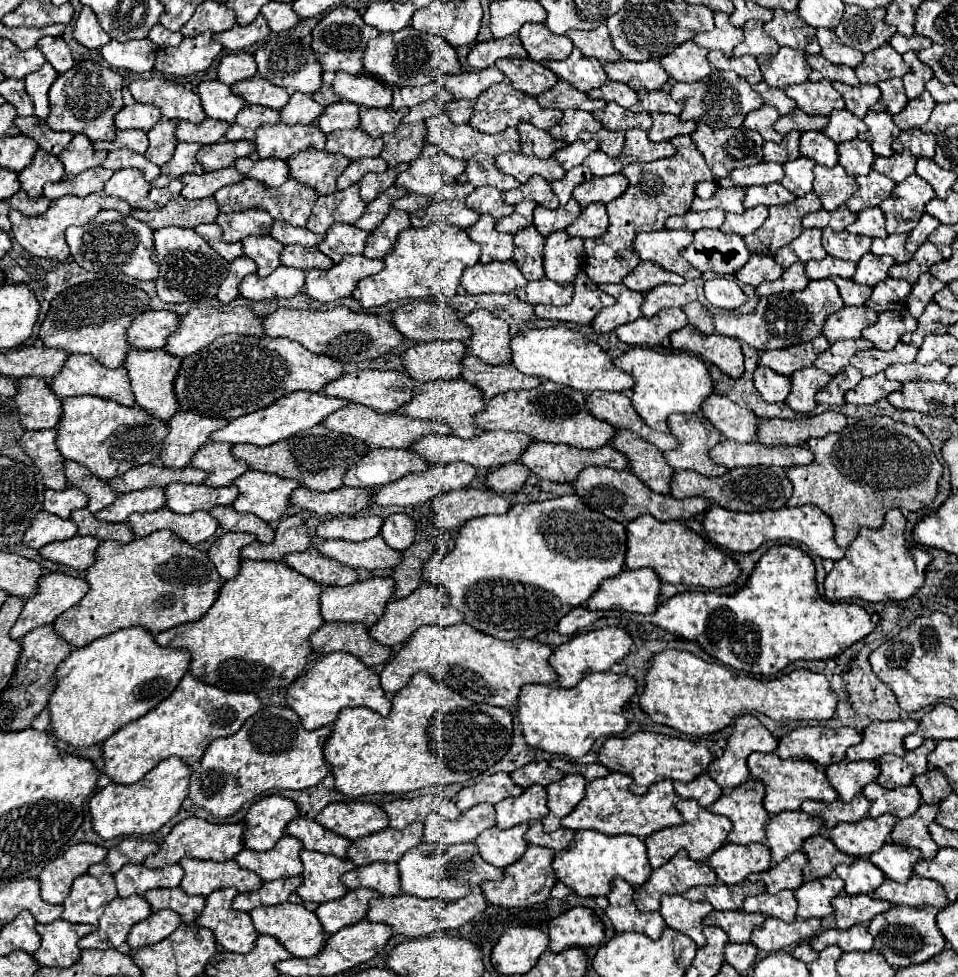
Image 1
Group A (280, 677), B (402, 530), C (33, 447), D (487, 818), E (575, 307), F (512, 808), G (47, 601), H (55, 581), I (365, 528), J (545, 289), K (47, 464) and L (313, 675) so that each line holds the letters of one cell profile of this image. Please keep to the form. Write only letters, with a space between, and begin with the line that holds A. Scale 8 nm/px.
A
B
C K
D
E
F
G H
I
J
L

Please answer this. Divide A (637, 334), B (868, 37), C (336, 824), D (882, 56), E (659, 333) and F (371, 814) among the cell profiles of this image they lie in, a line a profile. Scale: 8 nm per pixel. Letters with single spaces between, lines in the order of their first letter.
A E
B
C F
D

